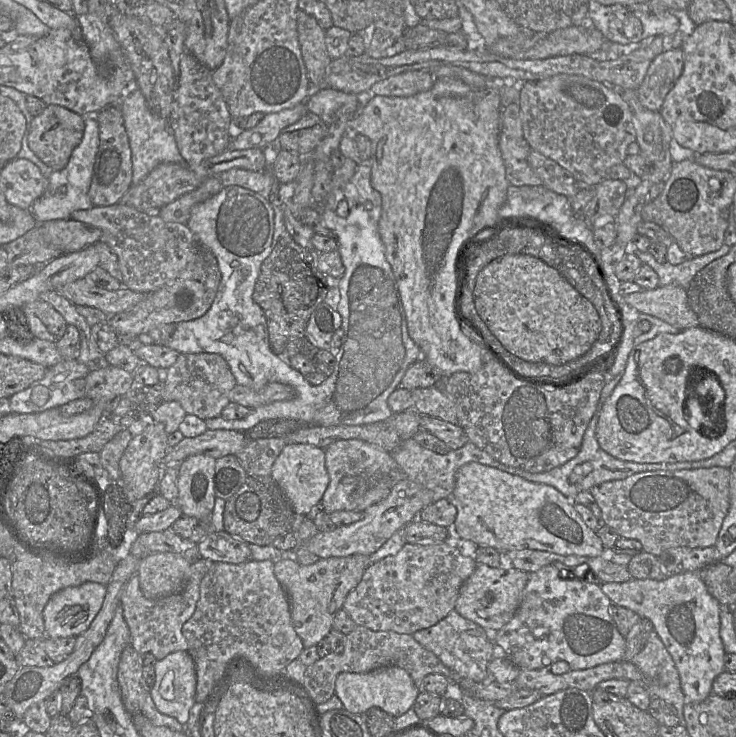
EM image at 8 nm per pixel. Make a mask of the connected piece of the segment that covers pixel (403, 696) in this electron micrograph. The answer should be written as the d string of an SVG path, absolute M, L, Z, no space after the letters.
M397 666L380 667L368 673L343 672L338 675L335 684L336 695L350 713L363 714L368 709L377 707L394 718L413 708L419 692L409 673Z

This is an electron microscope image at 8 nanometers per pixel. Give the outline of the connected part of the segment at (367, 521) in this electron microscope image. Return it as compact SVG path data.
M402 478L395 484L389 495L362 512L362 518L350 525L339 526L329 532L318 532L301 546L319 558L348 557L356 554L370 556L376 552L396 531L416 520L419 513L434 503L433 492L423 484Z

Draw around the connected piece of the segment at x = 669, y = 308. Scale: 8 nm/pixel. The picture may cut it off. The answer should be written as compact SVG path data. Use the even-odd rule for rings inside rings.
M658 286L653 290L641 290L623 297L626 304L632 306L640 313L661 319L679 330L686 330L699 326L698 318L688 304L687 290L680 286Z

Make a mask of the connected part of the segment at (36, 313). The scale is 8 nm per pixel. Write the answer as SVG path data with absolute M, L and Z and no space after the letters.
M38 299L21 309L34 338L57 342L64 335L67 323L49 303Z

